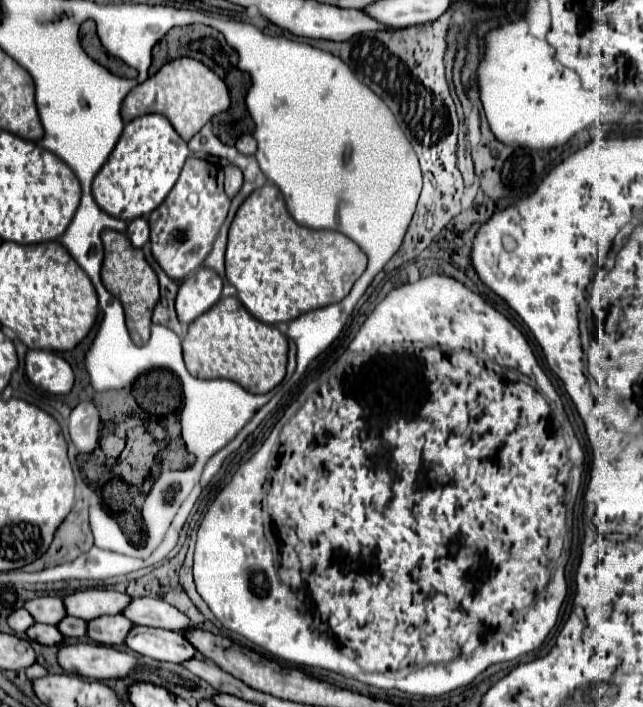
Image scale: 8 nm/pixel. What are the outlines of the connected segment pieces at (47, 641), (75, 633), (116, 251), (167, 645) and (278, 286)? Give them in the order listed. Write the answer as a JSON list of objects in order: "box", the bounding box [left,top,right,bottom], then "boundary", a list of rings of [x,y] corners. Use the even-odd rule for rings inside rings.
[{"box":[26,623,64,645],"boundary":[[[42,623],[30,627],[26,635],[42,645],[60,645],[64,641],[64,635],[54,625],[42,625]]]},{"box":[58,617,88,637],"boundary":[[[64,617],[58,623],[58,629],[64,631],[66,637],[84,637],[88,633],[88,621],[78,617]]]},{"box":[102,231,158,345],"boundary":[[[104,231],[104,265],[102,265],[102,283],[104,287],[122,301],[126,311],[126,325],[130,331],[130,337],[136,345],[144,345],[150,339],[150,325],[152,325],[152,311],[158,303],[158,277],[154,269],[144,259],[142,249],[132,247],[128,243],[126,233],[118,231]]]},{"box":[126,625,198,663],"boundary":[[[140,625],[128,633],[126,645],[138,655],[170,663],[184,663],[198,655],[196,647],[184,635]]]},{"box":[226,183,366,323],"boundary":[[[268,183],[256,189],[238,209],[230,233],[228,233],[228,251],[226,251],[226,277],[238,289],[238,299],[244,307],[262,323],[288,323],[310,309],[320,309],[324,305],[342,301],[356,279],[366,269],[366,255],[364,251],[348,239],[340,231],[326,231],[326,229],[306,229],[298,225],[282,199],[282,193],[276,185]]]}]

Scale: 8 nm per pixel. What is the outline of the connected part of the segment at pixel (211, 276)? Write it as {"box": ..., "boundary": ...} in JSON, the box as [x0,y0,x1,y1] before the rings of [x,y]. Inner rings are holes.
{"box":[176,267,222,325],"boundary":[[[200,267],[192,273],[178,289],[176,313],[182,325],[190,325],[196,317],[206,313],[212,305],[218,303],[222,293],[222,277],[210,269]]]}

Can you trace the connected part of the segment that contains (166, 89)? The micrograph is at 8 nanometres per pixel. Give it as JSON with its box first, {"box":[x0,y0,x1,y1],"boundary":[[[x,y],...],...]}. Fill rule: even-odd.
{"box":[122,57,230,141],"boundary":[[[184,57],[166,63],[156,75],[136,85],[122,103],[122,119],[124,123],[128,123],[144,113],[160,113],[172,123],[172,127],[184,141],[190,141],[214,115],[226,111],[228,107],[230,93],[226,83],[212,69],[204,67],[204,63]]]}

